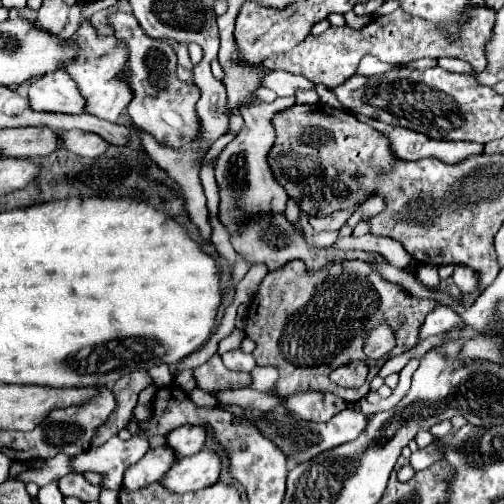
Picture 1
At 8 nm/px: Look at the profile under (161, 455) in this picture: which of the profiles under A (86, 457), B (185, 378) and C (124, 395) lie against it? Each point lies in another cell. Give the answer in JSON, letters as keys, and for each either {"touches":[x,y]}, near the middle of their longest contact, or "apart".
{"A":{"touches":[131,465]},"B":"apart","C":"apart"}

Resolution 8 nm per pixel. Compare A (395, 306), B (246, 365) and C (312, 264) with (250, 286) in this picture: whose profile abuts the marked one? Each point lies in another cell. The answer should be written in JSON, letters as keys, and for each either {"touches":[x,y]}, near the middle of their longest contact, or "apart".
{"A":{"touches":[257,289]},"B":"apart","C":{"touches":[261,263]}}

